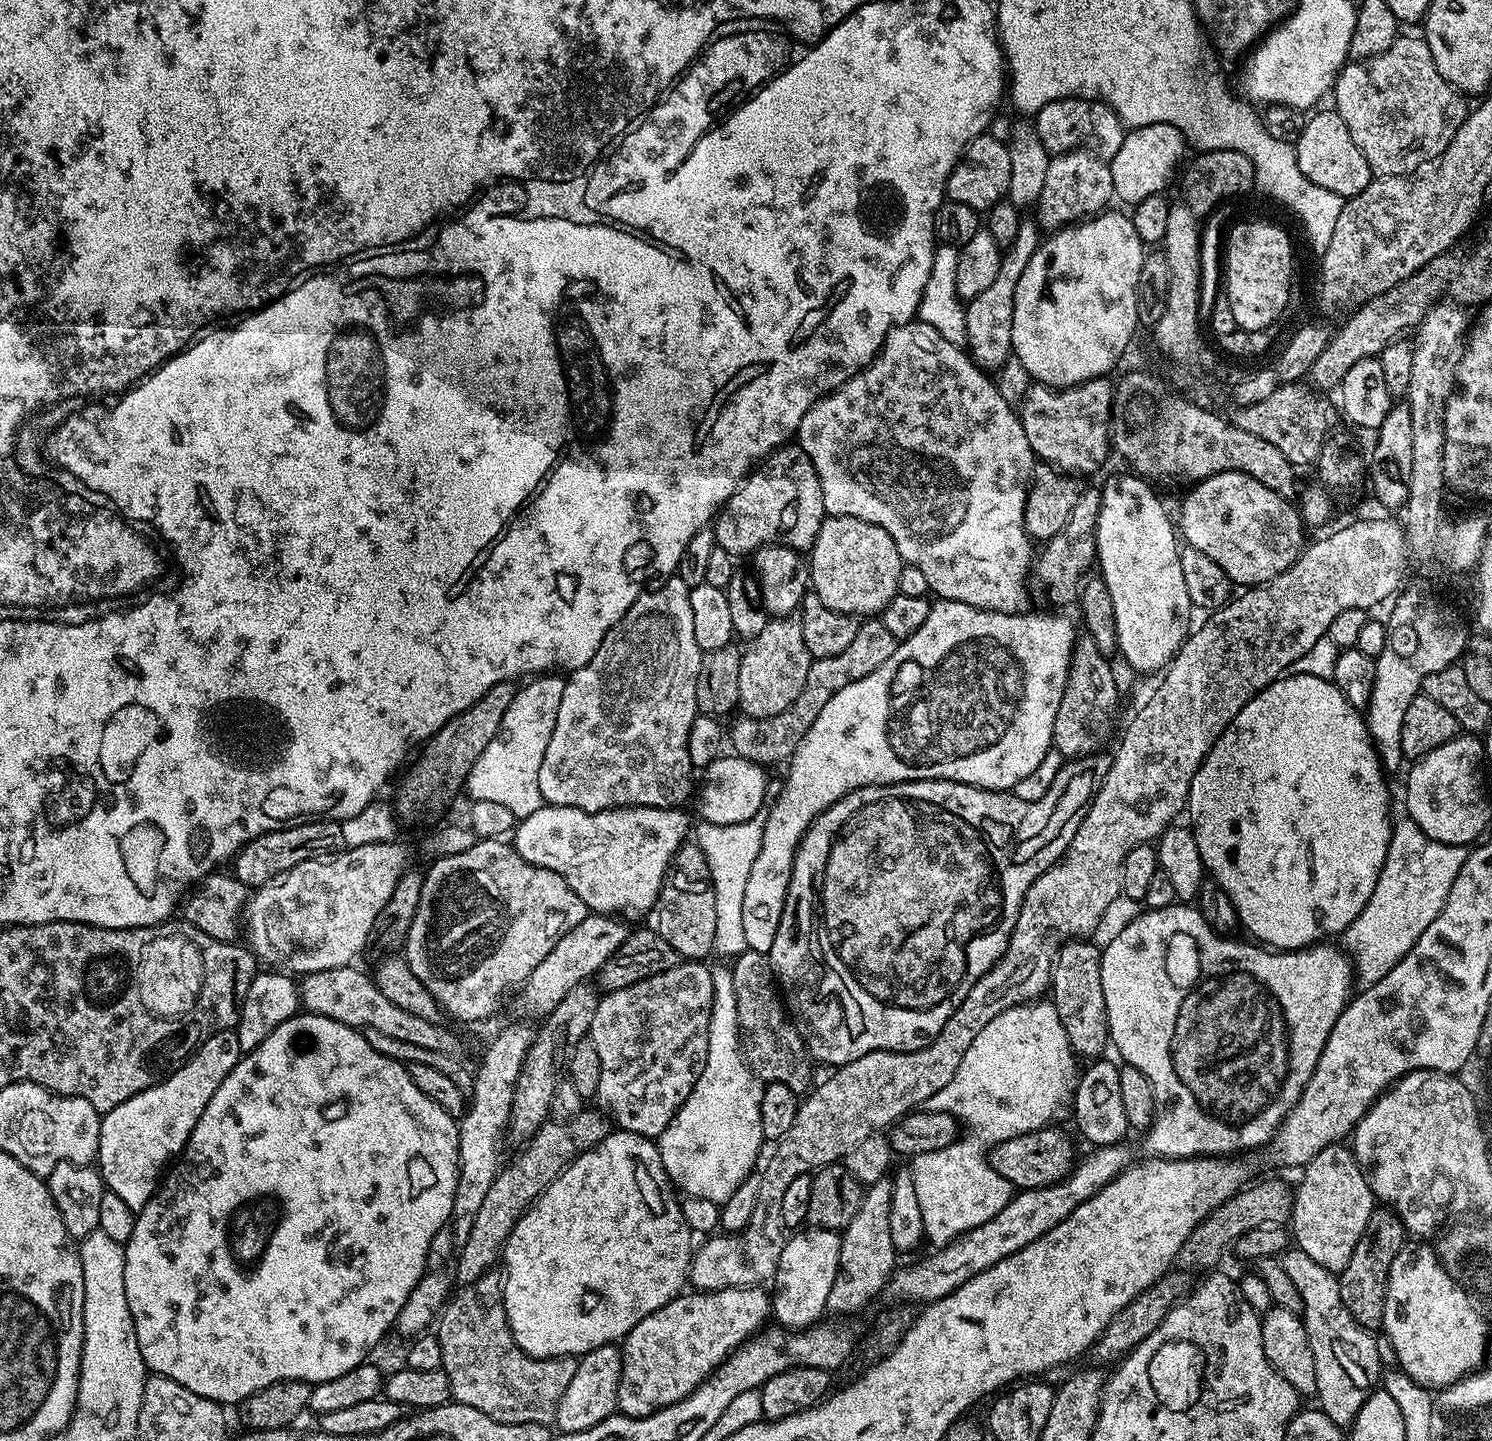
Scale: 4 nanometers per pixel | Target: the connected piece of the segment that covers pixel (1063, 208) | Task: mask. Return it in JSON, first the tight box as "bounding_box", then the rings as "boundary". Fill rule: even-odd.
{"bounding_box":[1034,150,1113,230],"boundary":[[[1083,150],[1061,152],[1053,155],[1046,166],[1046,183],[1034,205],[1034,219],[1044,230],[1067,228],[1105,211],[1113,196],[1111,170],[1105,161]]]}

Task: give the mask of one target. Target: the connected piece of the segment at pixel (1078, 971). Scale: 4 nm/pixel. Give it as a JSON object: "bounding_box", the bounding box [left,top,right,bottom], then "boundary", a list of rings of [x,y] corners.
{"bounding_box":[1050,938,1110,1058],"boundary":[[[1077,938],[1068,941],[1060,947],[1056,955],[1056,963],[1052,966],[1052,983],[1050,985],[1050,999],[1058,1010],[1058,1018],[1062,1018],[1062,1030],[1066,1030],[1066,1038],[1070,1042],[1073,1053],[1077,1057],[1100,1058],[1105,1055],[1104,1047],[1110,1044],[1108,1035],[1108,1019],[1106,1018],[1106,994],[1102,994],[1102,966],[1100,965],[1099,947],[1092,945],[1088,938]]]}

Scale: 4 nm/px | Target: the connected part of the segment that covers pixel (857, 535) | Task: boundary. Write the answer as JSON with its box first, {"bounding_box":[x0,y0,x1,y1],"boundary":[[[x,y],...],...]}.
{"bounding_box":[810,516,904,618],"boundary":[[[828,516],[810,549],[810,588],[822,598],[822,606],[830,606],[830,610],[857,618],[872,618],[895,598],[904,566],[894,538],[890,538],[882,526],[862,522],[862,518]]]}

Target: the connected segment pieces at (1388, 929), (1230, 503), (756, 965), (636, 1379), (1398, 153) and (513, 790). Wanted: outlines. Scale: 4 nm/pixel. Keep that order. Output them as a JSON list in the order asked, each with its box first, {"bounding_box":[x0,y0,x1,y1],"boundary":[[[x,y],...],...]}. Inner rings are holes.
[{"bounding_box":[1342,818,1469,986],"boundary":[[[1401,818],[1395,821],[1390,838],[1390,850],[1386,854],[1386,862],[1382,866],[1382,874],[1378,878],[1378,886],[1374,886],[1374,894],[1370,894],[1370,902],[1350,922],[1350,926],[1342,933],[1342,947],[1348,953],[1353,965],[1354,976],[1361,985],[1367,986],[1386,978],[1406,954],[1422,938],[1422,930],[1438,918],[1442,906],[1446,902],[1446,894],[1450,894],[1450,886],[1454,886],[1454,878],[1458,878],[1458,870],[1466,862],[1469,849],[1463,844],[1443,844],[1432,840],[1419,826],[1410,819]]]},{"bounding_box":[1179,472,1306,585],"boundary":[[[1219,472],[1199,481],[1193,488],[1196,489],[1185,498],[1184,505],[1180,508],[1179,535],[1187,547],[1206,554],[1206,558],[1214,558],[1214,562],[1218,562],[1218,566],[1226,570],[1233,585],[1266,584],[1290,566],[1294,566],[1304,553],[1306,525],[1300,516],[1299,507],[1293,501],[1291,504],[1285,493],[1270,490],[1245,472]]]},{"bounding_box":[731,951,814,1094],"boundary":[[[746,951],[735,957],[731,969],[744,1061],[761,1083],[782,1084],[798,1094],[805,1093],[812,1084],[810,1080],[814,1064],[808,1055],[807,1041],[782,1003],[767,955],[763,952]]]},{"bounding_box":[617,1286,770,1416],"boundary":[[[760,1286],[723,1288],[713,1292],[692,1290],[671,1297],[662,1310],[654,1310],[654,1314],[642,1318],[622,1341],[622,1378],[618,1382],[617,1409],[626,1416],[649,1416],[686,1398],[699,1384],[705,1383],[738,1345],[765,1327],[764,1319],[770,1316],[770,1296],[764,1290]]]},{"bounding_box":[1335,34,1466,177],"boundary":[[[1401,34],[1397,36],[1394,46],[1386,50],[1386,54],[1345,64],[1336,78],[1335,96],[1335,111],[1339,112],[1342,122],[1346,122],[1346,130],[1350,130],[1354,146],[1362,150],[1362,155],[1377,177],[1416,174],[1423,169],[1420,168],[1423,164],[1431,165],[1439,161],[1466,115],[1465,97],[1451,88],[1442,74],[1438,74],[1430,46],[1419,35]]]},{"bounding_box":[466,674,564,818],"boundary":[[[540,674],[517,691],[514,702],[510,702],[510,710],[506,710],[506,718],[502,718],[498,734],[494,734],[494,742],[482,750],[470,770],[466,792],[472,800],[498,802],[518,818],[534,814],[534,810],[542,807],[544,799],[538,790],[538,769],[542,767],[542,754],[546,754],[550,734],[554,734],[564,682],[563,675]]]}]

